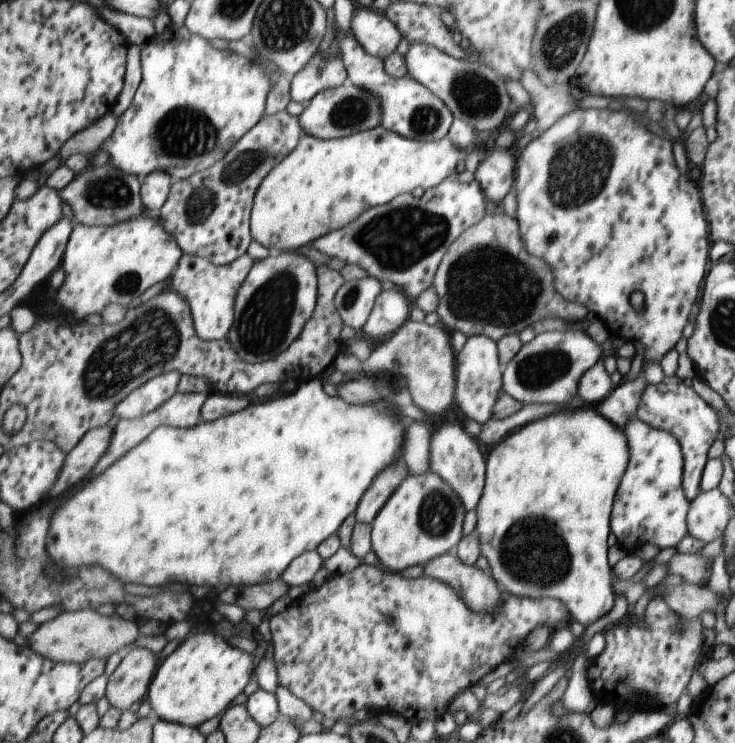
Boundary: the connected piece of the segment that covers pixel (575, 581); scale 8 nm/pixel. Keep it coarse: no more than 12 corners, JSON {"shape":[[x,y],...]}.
{"shape":[[576,404],[485,458],[496,584],[613,606],[609,510],[625,430]]}

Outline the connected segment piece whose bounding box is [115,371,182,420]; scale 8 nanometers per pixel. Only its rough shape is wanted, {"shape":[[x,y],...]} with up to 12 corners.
{"shape":[[181,372],[149,380],[117,406],[115,416],[135,420],[178,392]]}

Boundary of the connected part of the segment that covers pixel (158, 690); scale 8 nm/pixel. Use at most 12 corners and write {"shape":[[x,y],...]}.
{"shape":[[193,632],[161,661],[155,718],[198,727],[255,675],[251,653]]}

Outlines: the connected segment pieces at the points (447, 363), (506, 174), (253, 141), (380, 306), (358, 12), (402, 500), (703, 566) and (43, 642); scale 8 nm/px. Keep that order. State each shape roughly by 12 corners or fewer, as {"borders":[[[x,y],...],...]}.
{"borders":[[[405,322],[345,377],[391,372],[431,416],[453,402],[453,354],[441,324]],[[509,148],[479,160],[473,180],[498,205],[513,184]],[[264,115],[155,218],[184,254],[247,254],[257,191],[306,135]],[[382,291],[360,335],[393,332],[407,316],[403,294]],[[356,4],[349,23],[364,51],[389,56],[402,37],[381,12]],[[431,470],[407,475],[370,522],[390,571],[457,544],[463,506]],[[673,554],[666,575],[677,574],[683,583],[706,584],[707,558]],[[97,610],[41,623],[28,646],[53,662],[107,660],[132,647],[134,620]]]}

